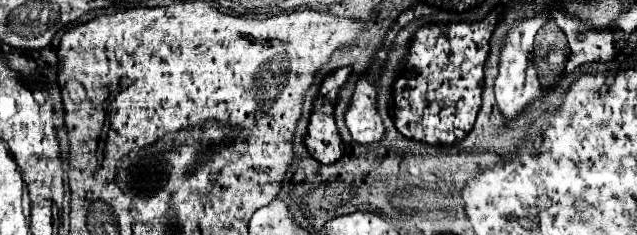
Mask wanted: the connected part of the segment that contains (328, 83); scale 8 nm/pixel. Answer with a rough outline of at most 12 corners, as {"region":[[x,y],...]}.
{"region":[[353,68],[321,84],[305,136],[309,154],[335,164],[345,154],[335,126],[335,100]]}

